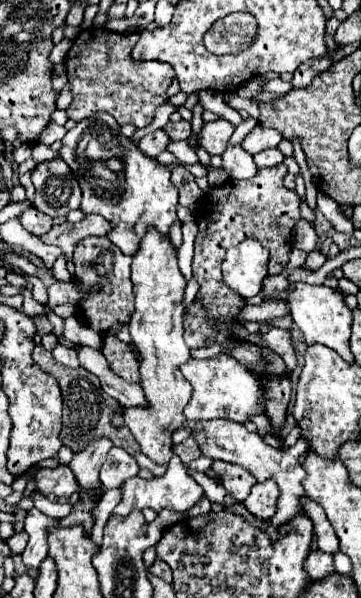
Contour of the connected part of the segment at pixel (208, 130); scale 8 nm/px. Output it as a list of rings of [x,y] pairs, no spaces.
[[[215,120],[215,122],[205,122],[201,132],[199,132],[199,138],[197,138],[197,144],[201,148],[205,148],[211,156],[215,154],[223,154],[225,148],[227,148],[227,142],[233,134],[235,126],[227,120]]]

